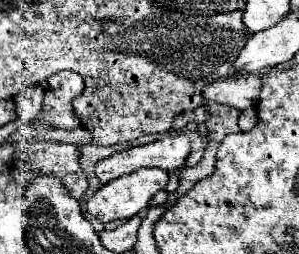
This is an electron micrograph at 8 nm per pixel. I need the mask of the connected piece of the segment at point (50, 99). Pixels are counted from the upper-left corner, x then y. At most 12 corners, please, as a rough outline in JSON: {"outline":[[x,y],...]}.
{"outline":[[63,70],[51,75],[37,125],[79,129],[73,99],[85,81]]}

